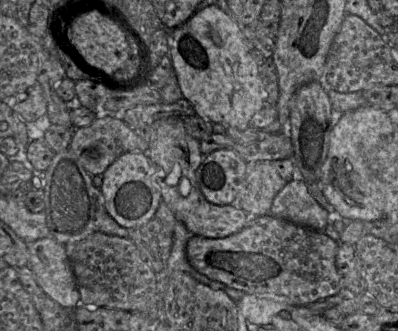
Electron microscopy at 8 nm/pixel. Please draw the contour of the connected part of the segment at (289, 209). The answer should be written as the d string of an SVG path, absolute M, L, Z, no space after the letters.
M303 180L286 182L273 200L270 215L320 231L331 222L333 216L311 196Z

